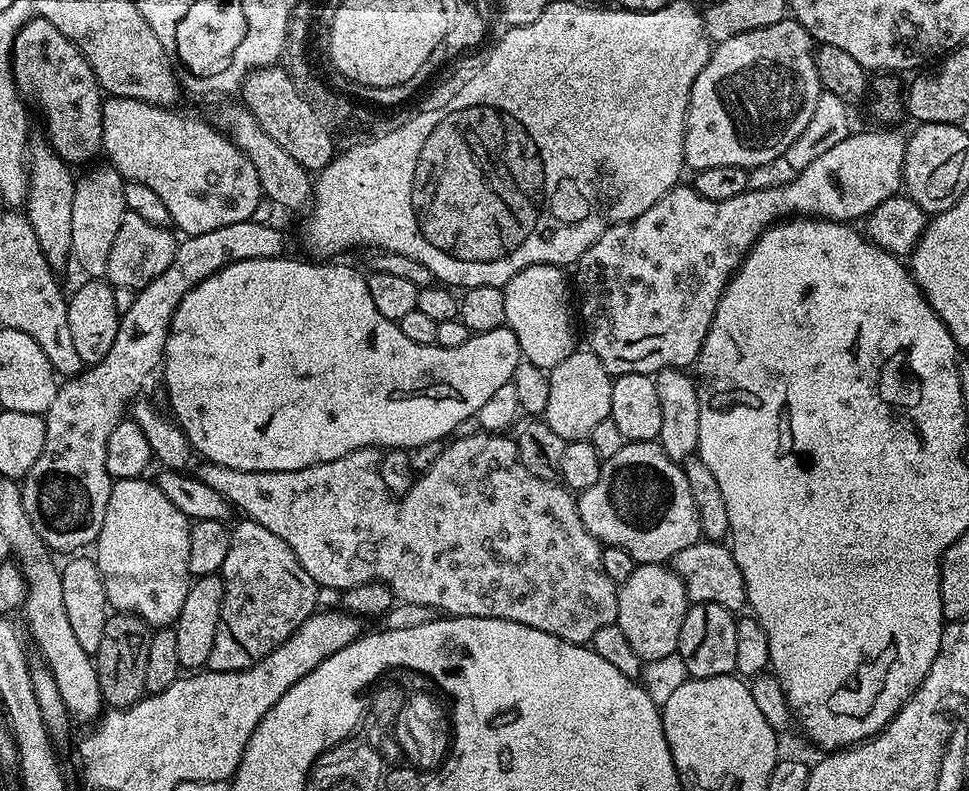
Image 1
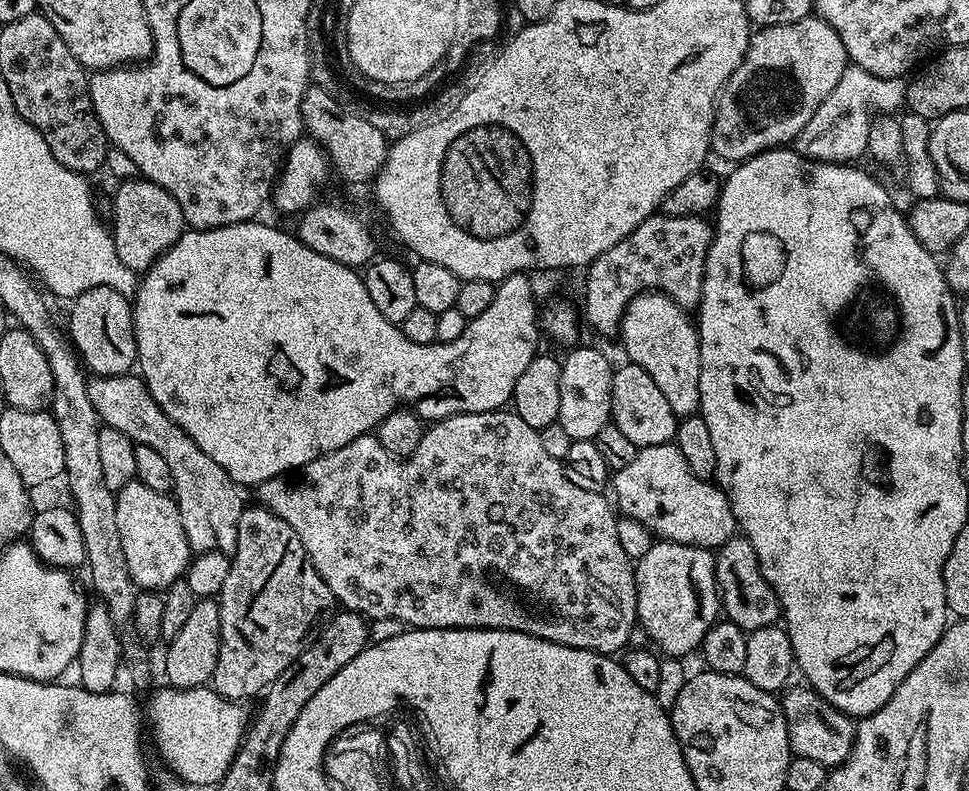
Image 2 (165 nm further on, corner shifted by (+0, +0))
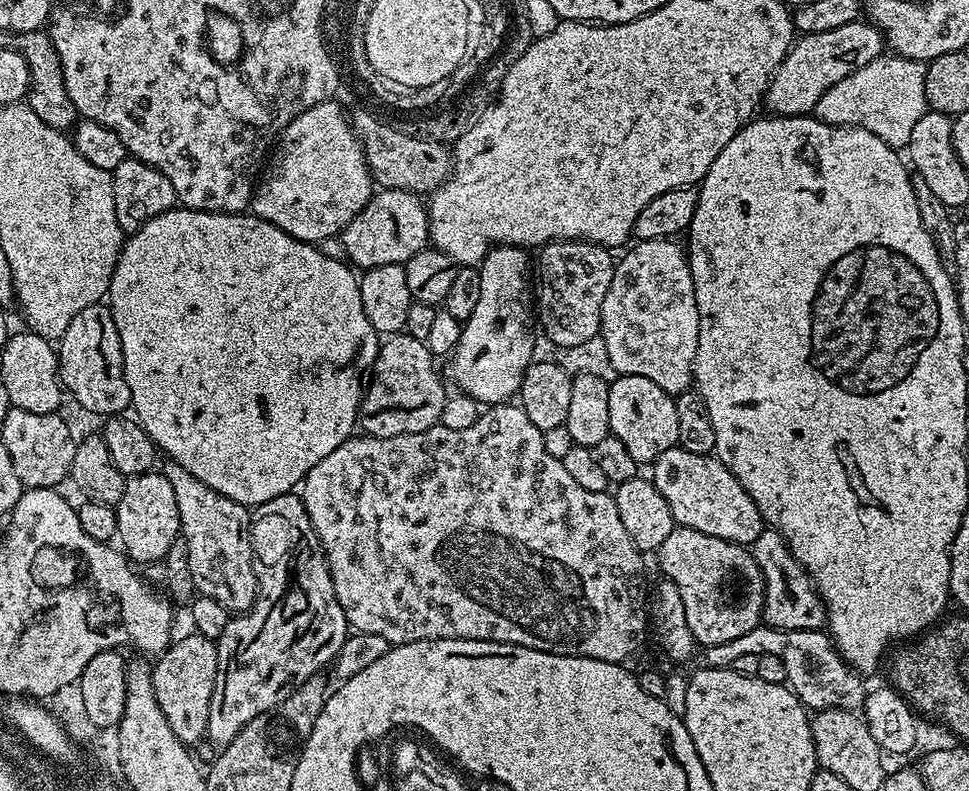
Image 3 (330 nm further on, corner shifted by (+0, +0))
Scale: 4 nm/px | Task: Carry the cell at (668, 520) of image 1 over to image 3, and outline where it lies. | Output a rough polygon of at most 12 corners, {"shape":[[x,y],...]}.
{"shape":[[677,446],[650,479],[679,527],[745,546],[766,525],[715,455]]}

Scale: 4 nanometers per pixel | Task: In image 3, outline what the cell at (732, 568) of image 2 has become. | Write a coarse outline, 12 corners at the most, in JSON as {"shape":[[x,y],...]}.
{"shape":[[782,534],[750,545],[764,579],[763,623],[826,624],[824,604]]}

